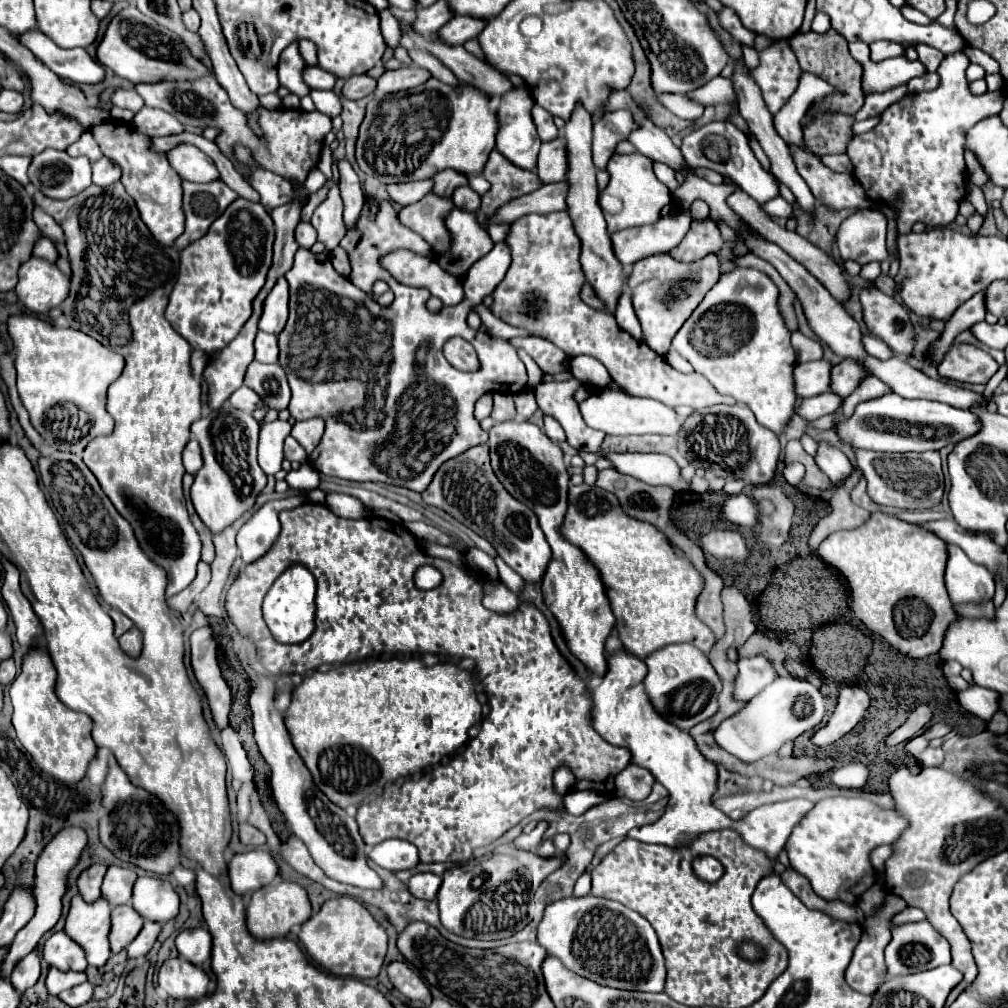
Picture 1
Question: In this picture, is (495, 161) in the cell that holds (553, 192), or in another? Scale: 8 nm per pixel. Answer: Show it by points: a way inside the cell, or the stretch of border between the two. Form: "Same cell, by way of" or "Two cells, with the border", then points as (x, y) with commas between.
Two cells, with the border (487, 218), (493, 217), (510, 201), (537, 191), (543, 184)

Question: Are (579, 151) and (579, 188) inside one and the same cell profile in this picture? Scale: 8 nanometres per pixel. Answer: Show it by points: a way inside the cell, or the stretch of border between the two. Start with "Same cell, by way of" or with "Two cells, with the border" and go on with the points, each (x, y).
Same cell, by way of (584, 170)

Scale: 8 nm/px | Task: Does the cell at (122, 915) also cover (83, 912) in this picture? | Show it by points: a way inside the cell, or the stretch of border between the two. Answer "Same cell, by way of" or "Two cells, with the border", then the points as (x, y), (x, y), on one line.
Two cells, with the border (113, 906), (111, 912), (112, 928), (109, 934), (109, 940), (113, 954)

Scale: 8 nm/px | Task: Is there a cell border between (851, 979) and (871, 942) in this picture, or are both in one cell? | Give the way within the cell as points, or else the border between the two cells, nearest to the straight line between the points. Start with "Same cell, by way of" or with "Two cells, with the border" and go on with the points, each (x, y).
Same cell, by way of (854, 963)

